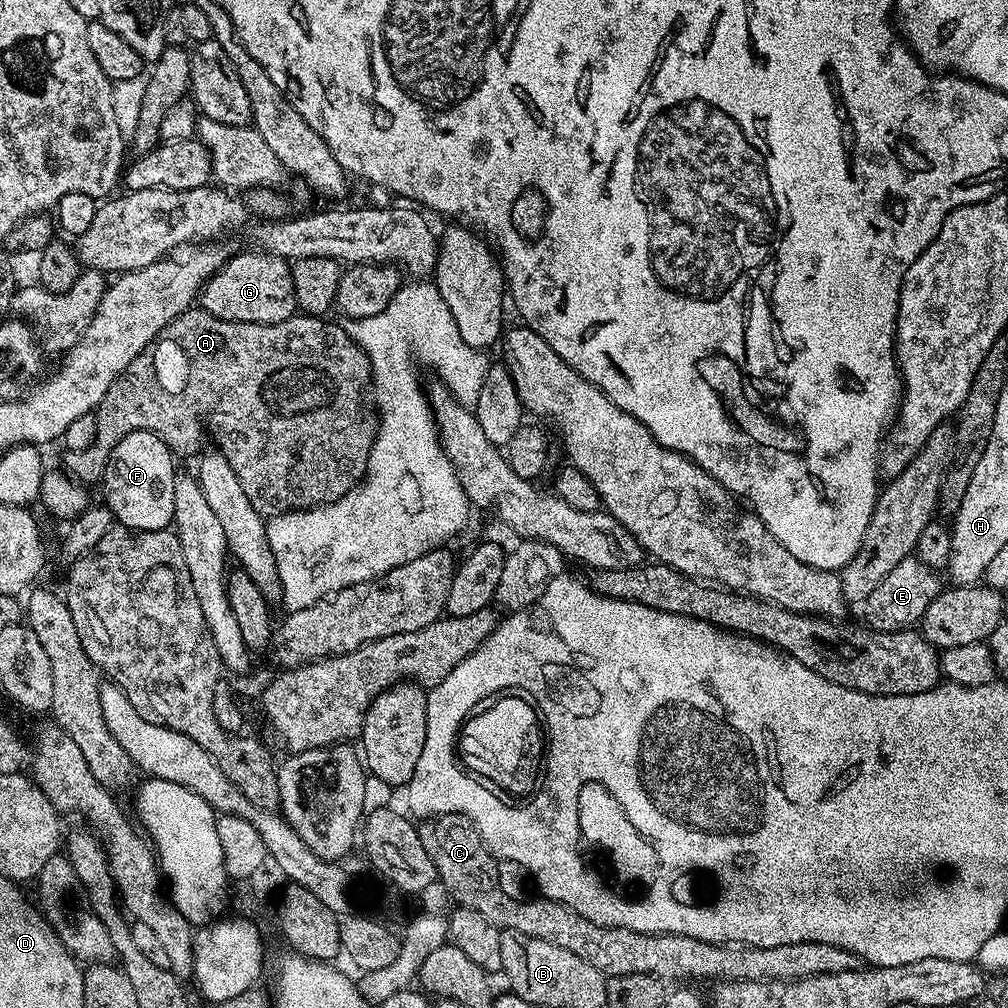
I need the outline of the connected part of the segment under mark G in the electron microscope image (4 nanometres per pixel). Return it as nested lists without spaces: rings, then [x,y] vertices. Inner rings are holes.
[[[255,251],[229,255],[224,265],[201,288],[199,307],[214,314],[214,318],[230,322],[273,324],[297,315],[296,291],[289,261],[272,252]]]

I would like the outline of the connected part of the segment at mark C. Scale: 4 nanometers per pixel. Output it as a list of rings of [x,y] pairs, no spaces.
[[[442,814],[441,816],[429,816],[419,821],[418,827],[420,829],[420,837],[422,838],[422,846],[426,846],[426,854],[430,854],[430,858],[434,862],[436,867],[436,875],[439,883],[444,883],[446,891],[452,895],[452,904],[469,908],[470,910],[478,910],[478,914],[483,914],[489,922],[494,922],[494,926],[498,926],[501,930],[518,930],[522,934],[530,934],[534,938],[542,938],[542,942],[554,942],[554,946],[562,946],[562,950],[570,950],[570,954],[578,954],[578,958],[588,960],[590,966],[594,966],[599,972],[604,973],[605,977],[611,978],[614,976],[621,976],[622,974],[652,974],[653,976],[660,977],[665,982],[671,982],[671,980],[680,980],[676,982],[684,982],[687,976],[693,976],[696,980],[712,980],[711,982],[723,982],[726,980],[801,980],[807,976],[817,976],[818,974],[839,974],[840,972],[855,972],[861,967],[862,961],[860,956],[856,952],[851,952],[845,948],[839,948],[838,946],[830,946],[826,942],[790,942],[790,946],[766,946],[765,948],[750,948],[746,944],[711,944],[710,942],[702,942],[698,938],[690,938],[689,936],[679,936],[678,934],[658,934],[657,936],[651,936],[645,932],[635,932],[634,930],[626,930],[625,928],[607,928],[601,924],[595,924],[590,922],[586,918],[582,918],[574,910],[570,910],[566,905],[559,904],[557,900],[546,900],[543,898],[535,898],[536,900],[530,900],[530,898],[516,899],[510,897],[502,892],[498,882],[498,870],[496,869],[497,861],[494,859],[491,852],[488,851],[488,847],[484,845],[484,840],[478,834],[478,830],[470,822],[470,818],[466,818],[462,814]]]

